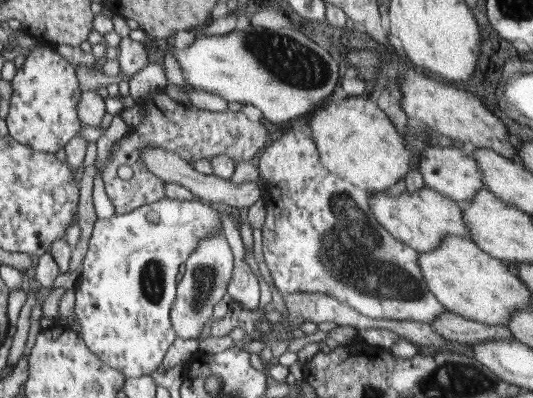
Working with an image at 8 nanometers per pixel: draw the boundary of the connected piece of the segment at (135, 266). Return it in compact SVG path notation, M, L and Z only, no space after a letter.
M161 198L152 204L141 206L132 212L115 214L111 218L97 218L89 250L83 259L81 275L74 287L76 317L72 321L64 319L60 313L53 319L54 325L70 327L77 322L89 349L113 369L121 370L126 379L150 375L163 364L165 353L175 341L171 313L178 289L179 267L200 247L207 236L221 234L220 213L201 200L181 201Z

